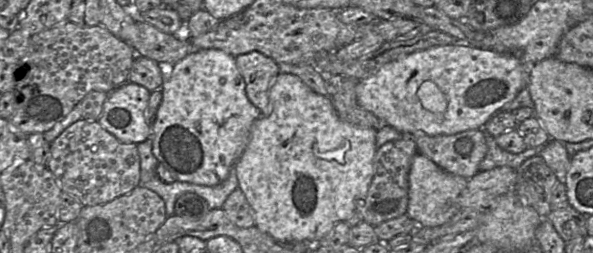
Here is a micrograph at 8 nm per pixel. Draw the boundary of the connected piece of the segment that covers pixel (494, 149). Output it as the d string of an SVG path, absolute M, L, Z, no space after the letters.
M485 124L480 129L484 133L488 150L479 164L479 171L490 170L499 166L509 166L516 170L526 159L539 155L540 150L543 147L527 147L520 153L511 153L498 146L495 138L485 130Z

